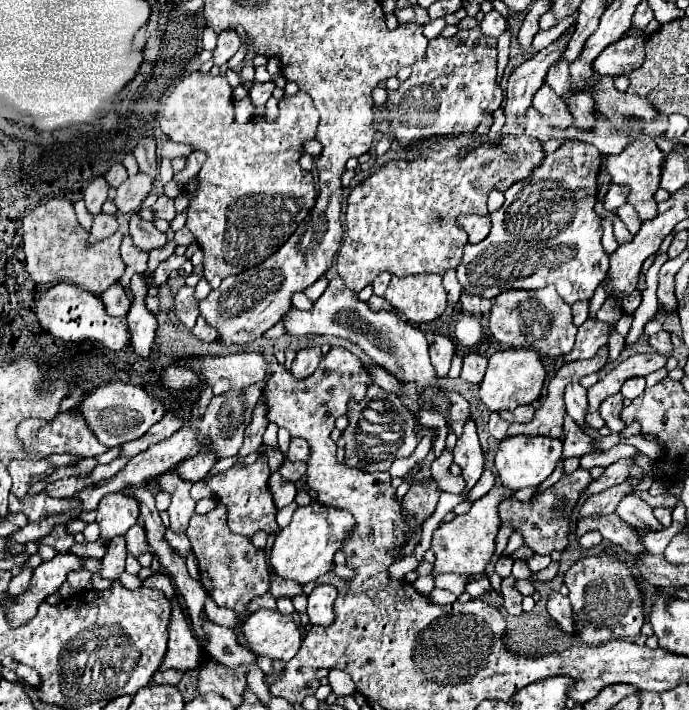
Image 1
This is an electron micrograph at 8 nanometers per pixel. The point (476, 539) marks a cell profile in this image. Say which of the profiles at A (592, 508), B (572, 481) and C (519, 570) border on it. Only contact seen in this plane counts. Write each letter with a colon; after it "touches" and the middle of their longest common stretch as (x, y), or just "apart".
A: apart
B: touches (498, 509)
C: apart

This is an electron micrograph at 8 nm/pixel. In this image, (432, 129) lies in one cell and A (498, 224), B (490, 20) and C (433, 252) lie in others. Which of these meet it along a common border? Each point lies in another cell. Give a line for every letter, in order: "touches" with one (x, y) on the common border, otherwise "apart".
A: apart
B: touches (485, 34)
C: touches (467, 132)

